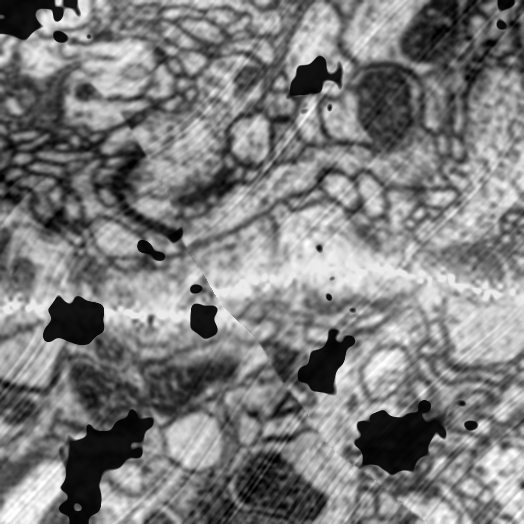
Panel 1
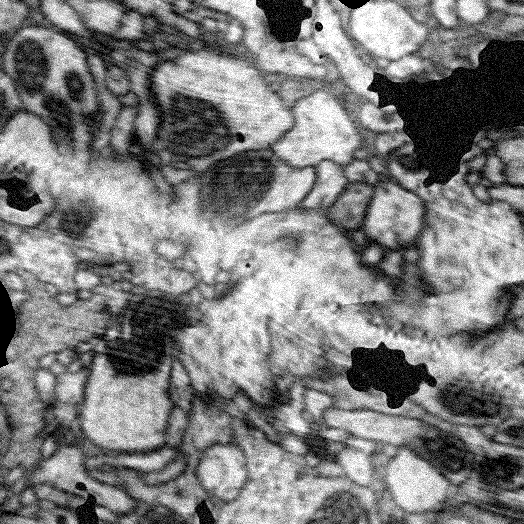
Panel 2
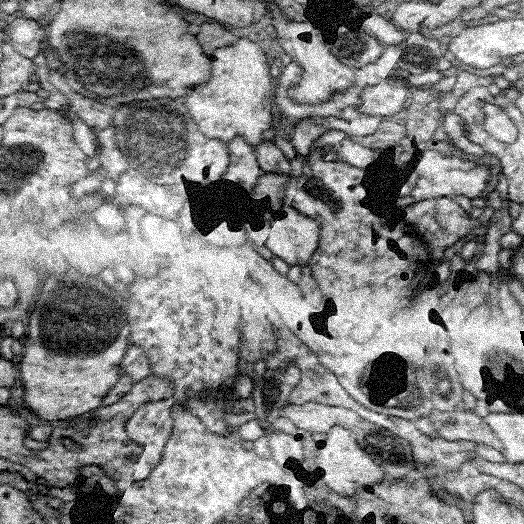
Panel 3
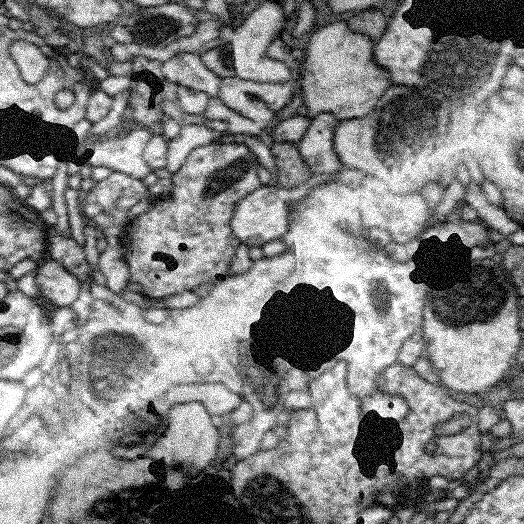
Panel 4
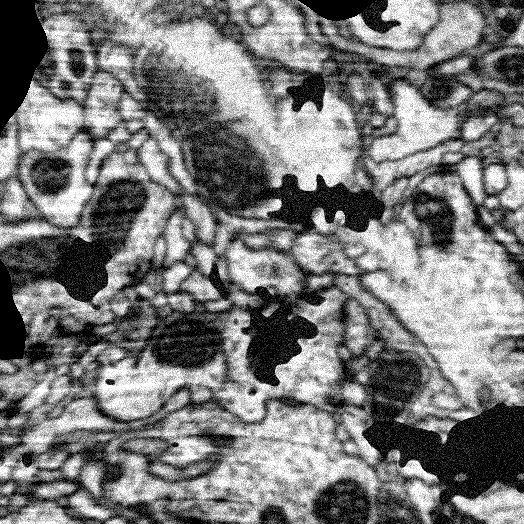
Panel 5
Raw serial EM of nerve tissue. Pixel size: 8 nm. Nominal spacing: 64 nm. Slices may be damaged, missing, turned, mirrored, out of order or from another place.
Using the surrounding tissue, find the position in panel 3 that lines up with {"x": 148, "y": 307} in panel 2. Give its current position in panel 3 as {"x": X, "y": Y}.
{"x": 64, "y": 303}

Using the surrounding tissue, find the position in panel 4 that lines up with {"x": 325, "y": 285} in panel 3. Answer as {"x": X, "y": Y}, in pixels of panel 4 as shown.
{"x": 217, "y": 258}

